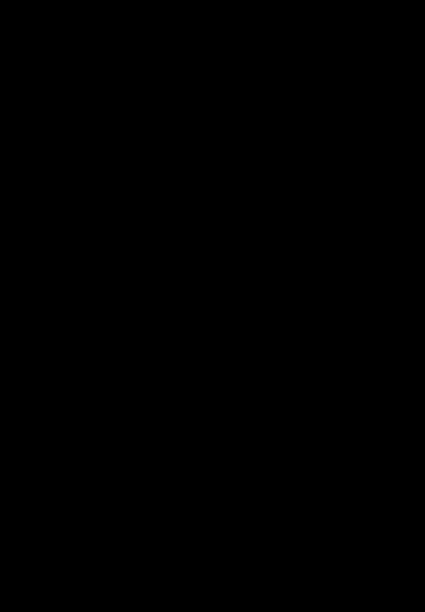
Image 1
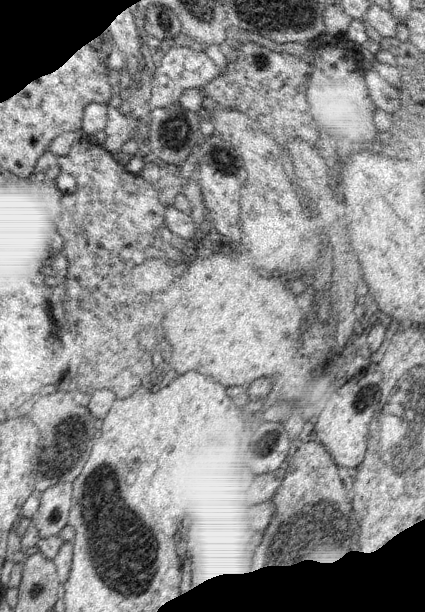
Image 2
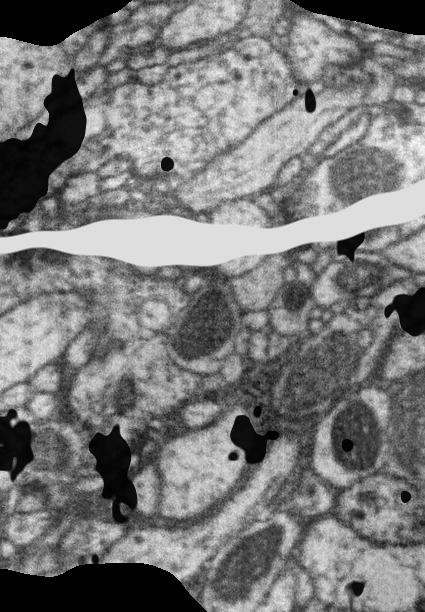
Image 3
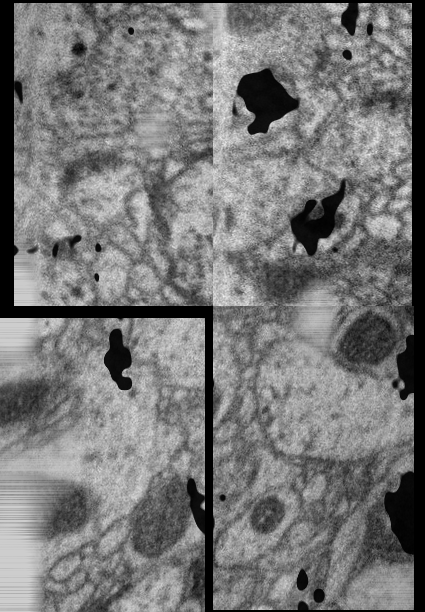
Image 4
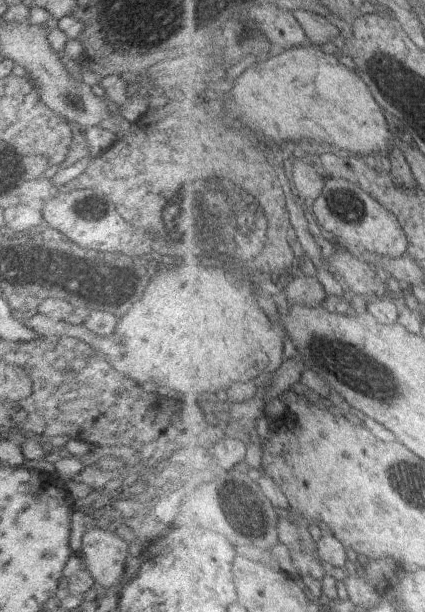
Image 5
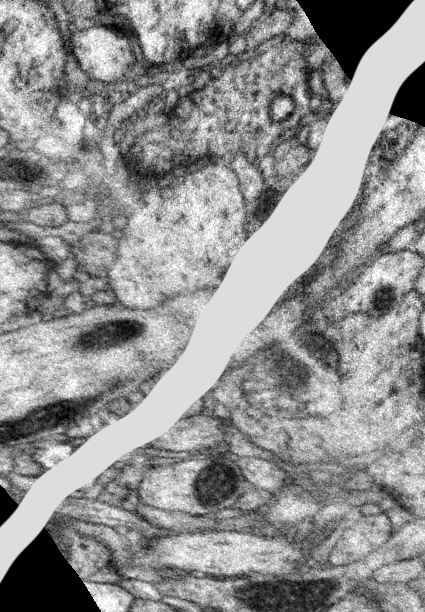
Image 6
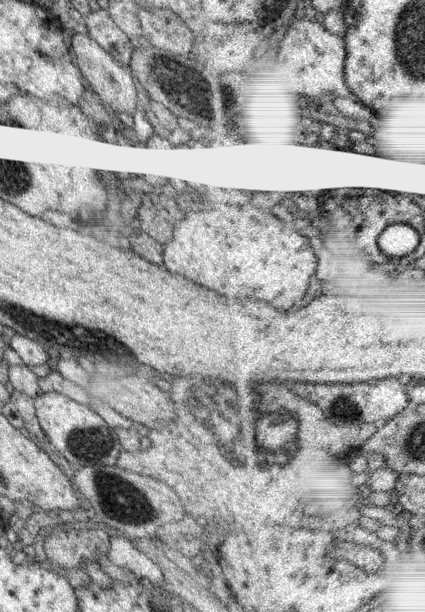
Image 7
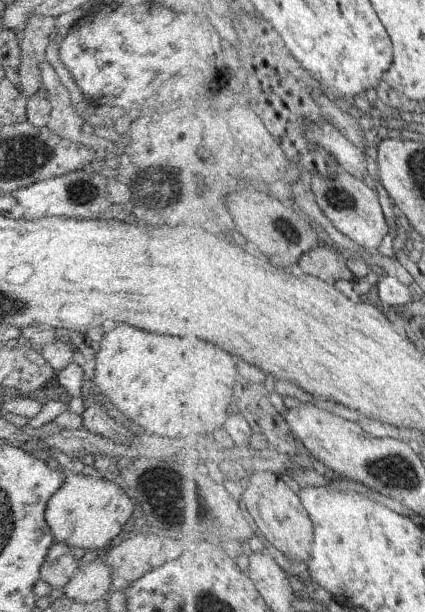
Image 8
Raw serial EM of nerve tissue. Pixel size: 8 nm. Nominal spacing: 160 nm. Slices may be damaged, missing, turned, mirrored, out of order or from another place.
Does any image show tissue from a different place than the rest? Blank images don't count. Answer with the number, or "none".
3

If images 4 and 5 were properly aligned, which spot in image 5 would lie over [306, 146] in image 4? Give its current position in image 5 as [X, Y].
[105, 144]

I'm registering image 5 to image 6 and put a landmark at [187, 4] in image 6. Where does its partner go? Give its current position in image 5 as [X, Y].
[5, 505]

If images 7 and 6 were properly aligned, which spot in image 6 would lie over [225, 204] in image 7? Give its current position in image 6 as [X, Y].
[132, 194]

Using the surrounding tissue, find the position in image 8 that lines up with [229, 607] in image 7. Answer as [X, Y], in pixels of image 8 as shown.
[226, 22]

